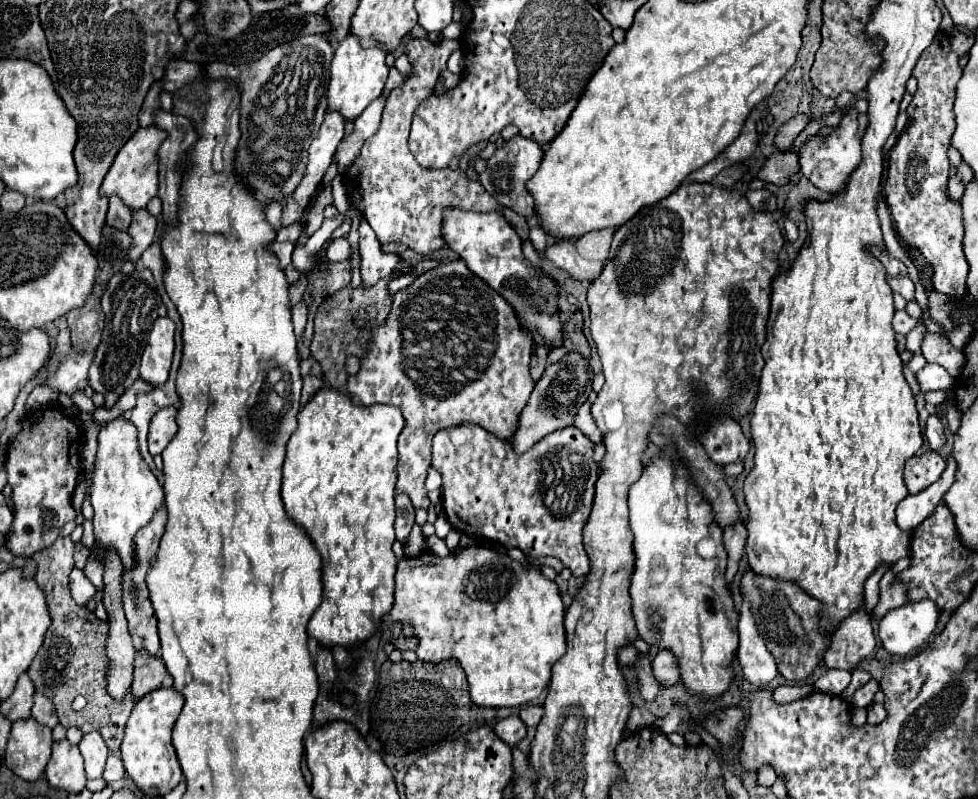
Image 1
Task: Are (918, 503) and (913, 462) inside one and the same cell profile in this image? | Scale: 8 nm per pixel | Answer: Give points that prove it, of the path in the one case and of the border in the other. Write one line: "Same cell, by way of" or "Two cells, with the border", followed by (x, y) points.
Two cells, with the border (909, 494), (919, 493), (922, 489), (932, 485), (934, 481), (940, 479), (942, 473), (946, 470), (947, 462)

